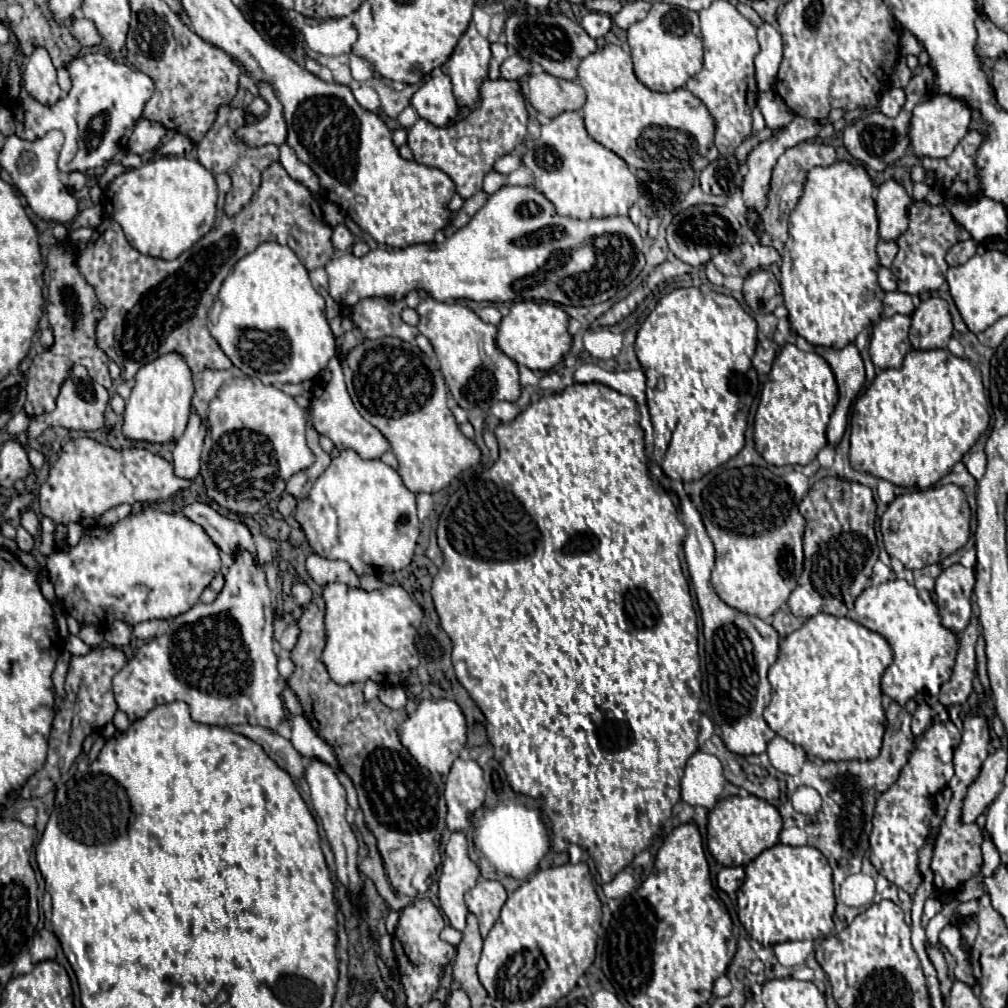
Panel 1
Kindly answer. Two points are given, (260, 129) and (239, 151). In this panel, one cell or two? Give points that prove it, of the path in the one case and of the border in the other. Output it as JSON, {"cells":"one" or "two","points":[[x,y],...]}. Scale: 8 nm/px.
{"cells":"two","points":[[250,121],[246,126],[241,126],[237,132],[237,136],[242,141],[245,141],[245,144],[252,147],[274,145],[275,148],[278,148]]}

